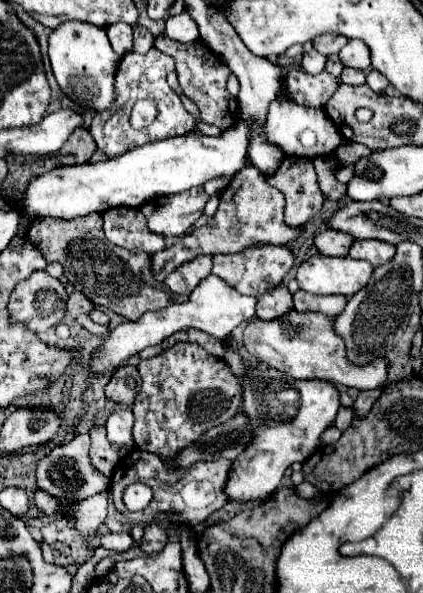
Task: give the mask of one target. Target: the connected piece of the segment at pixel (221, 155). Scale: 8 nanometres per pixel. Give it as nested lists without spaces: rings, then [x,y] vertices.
[[[240,118],[220,136],[204,136],[194,130],[172,140],[134,148],[112,160],[54,168],[30,182],[24,198],[24,216],[72,220],[116,206],[138,208],[156,196],[180,194],[194,186],[204,186],[212,178],[234,178],[248,164],[250,130],[250,122]]]

